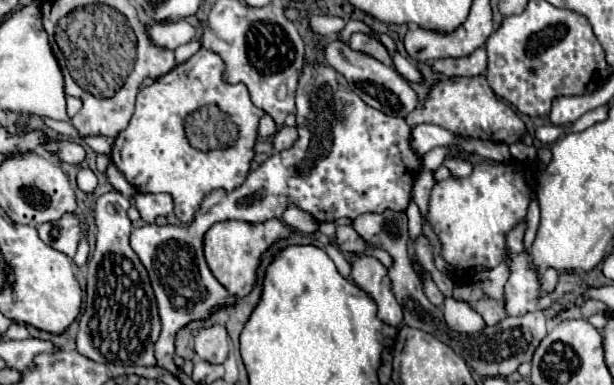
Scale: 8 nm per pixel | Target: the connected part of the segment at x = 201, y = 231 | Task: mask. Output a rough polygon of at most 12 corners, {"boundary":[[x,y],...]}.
{"boundary":[[305,64],[297,144],[131,246],[155,290],[159,366],[235,306],[203,238],[289,204],[319,224],[405,212],[423,170],[403,118]]}

